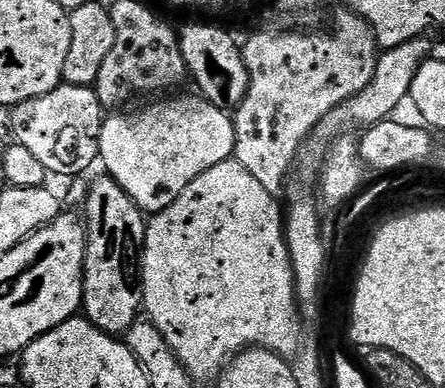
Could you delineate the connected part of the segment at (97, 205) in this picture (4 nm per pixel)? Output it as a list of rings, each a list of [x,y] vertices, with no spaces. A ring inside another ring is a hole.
[[[105,174],[99,176],[86,192],[86,261],[83,263],[81,311],[85,319],[100,330],[121,337],[133,327],[143,311],[140,257],[148,220],[113,178]]]

